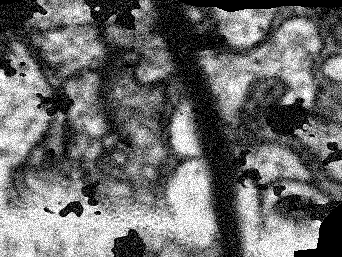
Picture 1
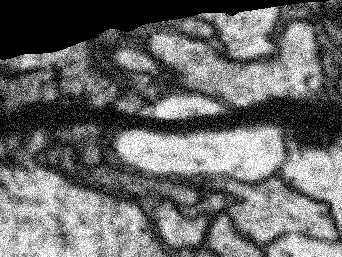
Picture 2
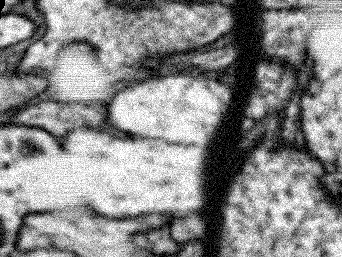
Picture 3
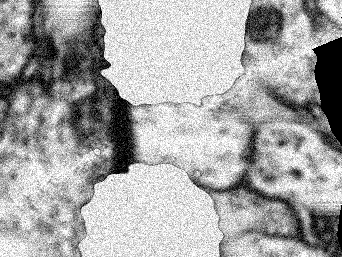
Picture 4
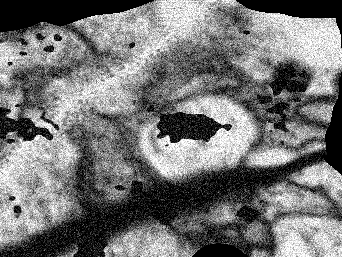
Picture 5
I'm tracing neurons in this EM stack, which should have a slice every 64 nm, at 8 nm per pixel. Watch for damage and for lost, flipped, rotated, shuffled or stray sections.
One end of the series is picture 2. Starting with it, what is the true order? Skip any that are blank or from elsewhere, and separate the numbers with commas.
2, 1, 3, 4, 5

